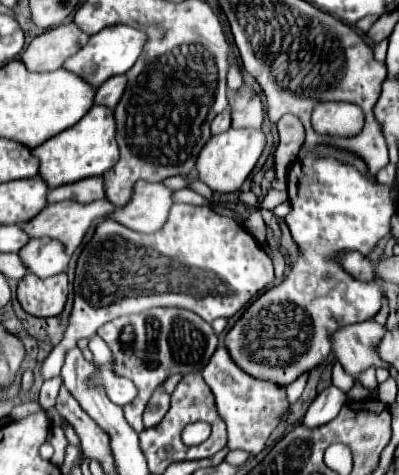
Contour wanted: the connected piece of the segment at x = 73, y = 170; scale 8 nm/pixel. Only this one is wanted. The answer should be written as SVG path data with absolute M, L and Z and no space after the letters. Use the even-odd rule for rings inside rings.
M93 105L73 127L57 133L57 137L51 137L49 141L35 147L33 155L37 155L37 159L41 163L39 177L45 179L45 183L49 183L49 187L103 175L119 159L119 149L117 149L117 141L115 141L113 109Z

